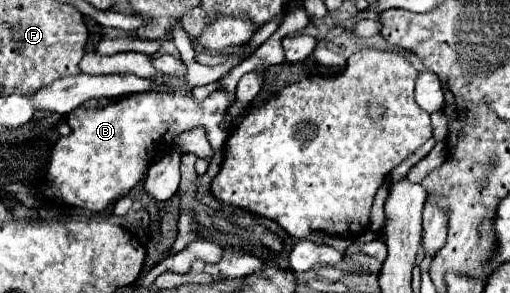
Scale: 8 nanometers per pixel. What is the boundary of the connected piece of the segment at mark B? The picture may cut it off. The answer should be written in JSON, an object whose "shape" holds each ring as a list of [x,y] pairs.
{"shape":[[[216,90],[208,94],[202,102],[194,100],[192,92],[148,92],[148,94],[130,94],[116,100],[92,100],[92,104],[86,104],[84,108],[78,108],[76,112],[68,114],[70,134],[60,136],[60,140],[52,146],[50,152],[50,164],[46,170],[48,188],[52,194],[60,196],[66,204],[86,208],[92,212],[102,212],[110,202],[116,202],[124,194],[128,194],[146,174],[150,162],[174,148],[174,138],[182,132],[194,130],[202,126],[206,130],[206,138],[212,144],[212,148],[220,150],[226,142],[226,130],[220,126],[222,120],[228,116],[230,106],[234,104],[234,96],[228,96],[224,90]]]}

